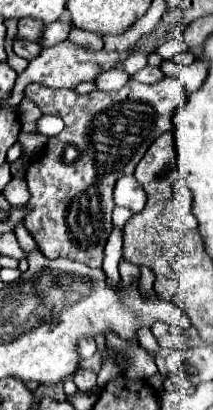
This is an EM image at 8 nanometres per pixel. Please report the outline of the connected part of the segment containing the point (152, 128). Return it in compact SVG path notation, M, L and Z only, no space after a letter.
M164 75L154 85L144 85L128 81L120 91L104 93L92 91L88 95L78 95L74 89L50 89L44 85L28 85L24 95L38 105L44 115L58 115L64 121L64 131L48 139L44 147L44 157L34 161L26 171L26 183L30 189L30 201L18 209L28 209L22 225L32 233L34 241L48 259L68 257L72 261L86 263L90 267L102 267L104 247L112 233L112 191L118 175L132 175L144 149L162 133L170 131L176 109L186 103L186 91L176 77Z

